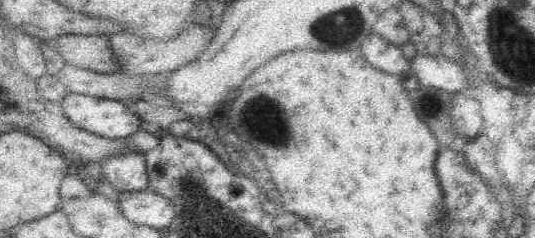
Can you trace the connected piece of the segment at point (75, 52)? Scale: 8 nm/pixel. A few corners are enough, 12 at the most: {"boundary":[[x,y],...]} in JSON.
{"boundary":[[66,35],[55,44],[67,63],[119,71],[107,36]]}

